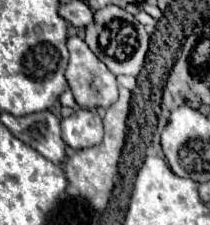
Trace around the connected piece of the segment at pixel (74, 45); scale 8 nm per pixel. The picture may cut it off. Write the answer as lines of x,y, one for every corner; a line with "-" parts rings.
71,36
67,40
71,60
67,66
67,82
75,94
79,106
95,110
109,108
117,100
115,76
95,58
89,46
79,38

